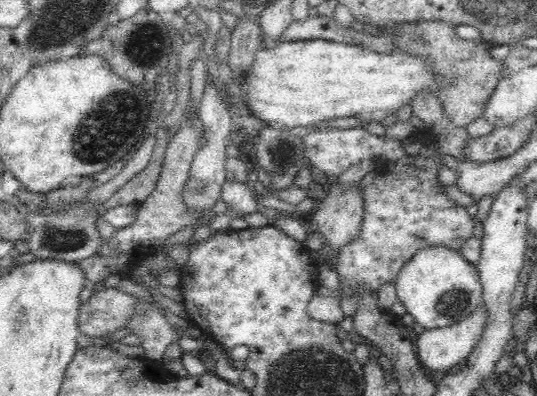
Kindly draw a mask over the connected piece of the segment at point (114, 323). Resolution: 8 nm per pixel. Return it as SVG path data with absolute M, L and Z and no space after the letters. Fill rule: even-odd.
M103 288L80 302L78 330L93 338L104 338L129 323L139 299L118 288Z

